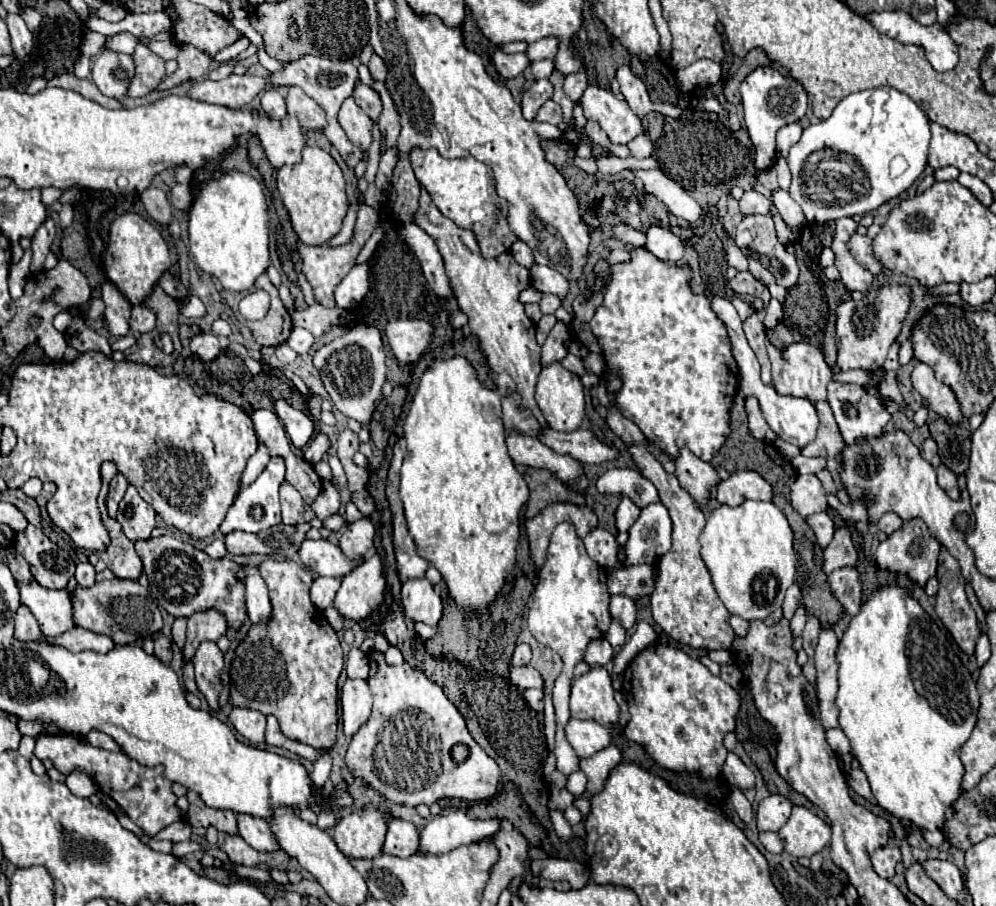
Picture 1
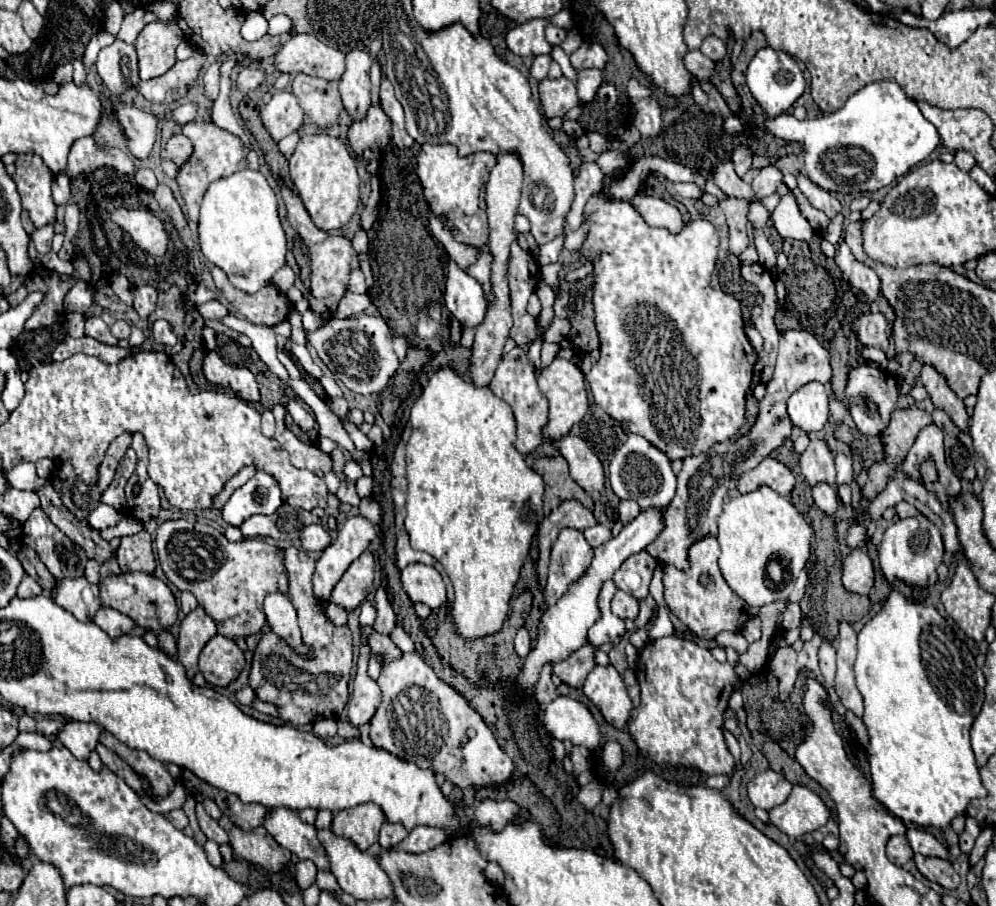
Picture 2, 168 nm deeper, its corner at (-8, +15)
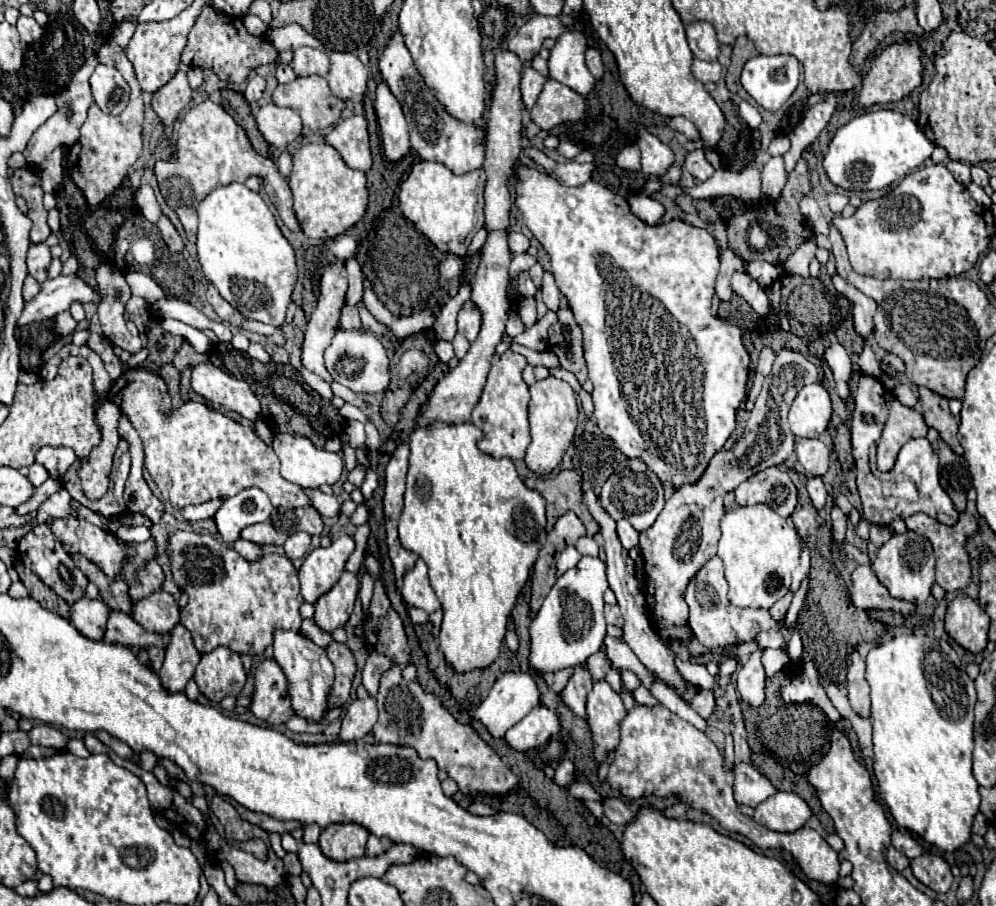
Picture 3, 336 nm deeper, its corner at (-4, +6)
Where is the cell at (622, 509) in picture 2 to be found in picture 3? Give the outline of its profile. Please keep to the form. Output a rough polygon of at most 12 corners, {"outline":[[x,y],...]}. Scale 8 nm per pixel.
{"outline":[[626,519],[618,521],[624,549],[638,547],[638,531]]}

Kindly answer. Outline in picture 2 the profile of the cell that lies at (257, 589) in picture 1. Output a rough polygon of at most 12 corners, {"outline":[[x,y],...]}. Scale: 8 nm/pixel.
{"outline":[[266,594],[264,614],[270,628],[296,652],[302,644],[296,610],[286,594]]}

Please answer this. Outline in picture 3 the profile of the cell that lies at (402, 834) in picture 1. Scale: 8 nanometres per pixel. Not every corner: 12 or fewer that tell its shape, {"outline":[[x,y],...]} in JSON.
{"outline":[[370,835],[366,855],[376,857],[386,853],[390,839]]}

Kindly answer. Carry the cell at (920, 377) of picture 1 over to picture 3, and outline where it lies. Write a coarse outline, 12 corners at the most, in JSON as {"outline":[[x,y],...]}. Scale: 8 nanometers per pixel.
{"outline":[[920,387],[926,425],[934,427],[956,455],[962,445],[948,399]]}

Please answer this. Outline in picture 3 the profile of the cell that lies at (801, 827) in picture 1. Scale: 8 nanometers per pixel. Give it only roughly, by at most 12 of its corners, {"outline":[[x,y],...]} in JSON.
{"outline":[[778,791],[752,819],[772,831],[804,827],[812,811],[796,793]]}

